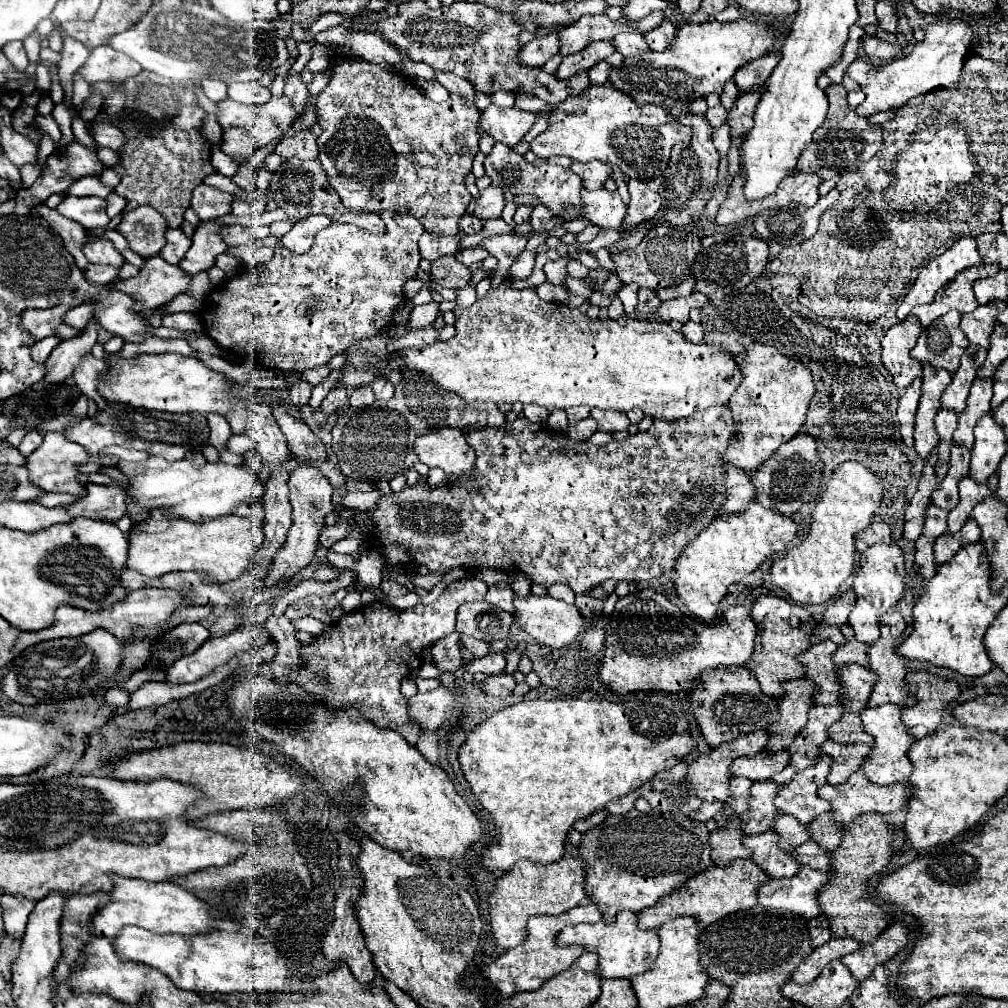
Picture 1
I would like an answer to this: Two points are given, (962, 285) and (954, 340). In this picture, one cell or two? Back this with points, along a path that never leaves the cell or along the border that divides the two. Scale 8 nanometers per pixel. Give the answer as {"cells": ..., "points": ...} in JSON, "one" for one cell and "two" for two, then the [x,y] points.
{"cells":"two","points":[[923,328],[929,327],[942,315],[946,315],[948,311],[957,309],[963,314]]}

